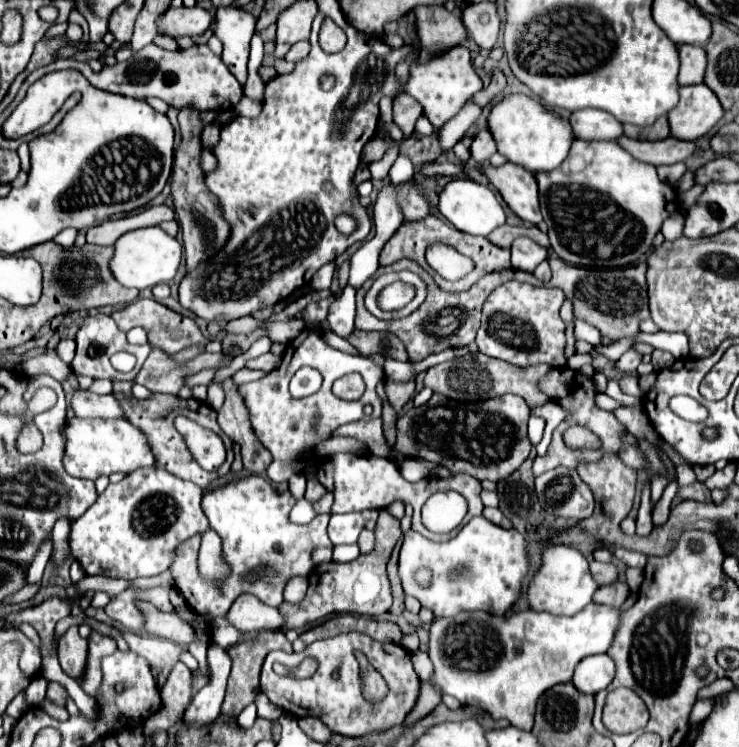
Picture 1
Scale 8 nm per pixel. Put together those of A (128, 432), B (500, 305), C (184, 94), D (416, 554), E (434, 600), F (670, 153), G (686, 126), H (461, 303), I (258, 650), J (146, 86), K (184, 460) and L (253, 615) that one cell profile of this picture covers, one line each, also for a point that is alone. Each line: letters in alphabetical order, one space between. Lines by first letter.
A
B
C J
D E
F
G
H
I
K
L

